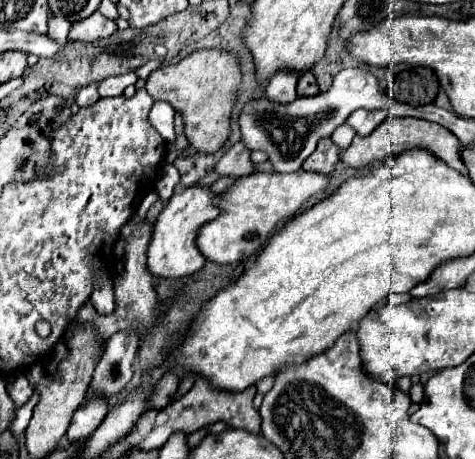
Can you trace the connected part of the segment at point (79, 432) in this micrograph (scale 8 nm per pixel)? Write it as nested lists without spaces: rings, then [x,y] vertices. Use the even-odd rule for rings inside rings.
[[[91,400],[85,406],[79,406],[79,410],[75,412],[71,426],[67,430],[67,438],[69,442],[79,442],[87,436],[91,436],[95,432],[95,426],[99,426],[99,422],[105,418],[107,414],[107,402],[105,400]]]

